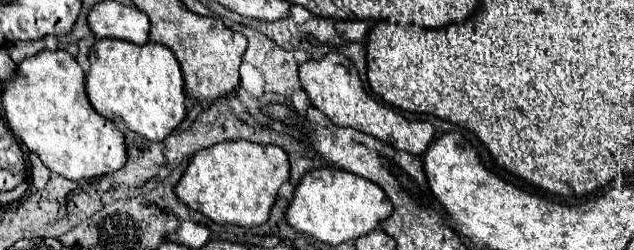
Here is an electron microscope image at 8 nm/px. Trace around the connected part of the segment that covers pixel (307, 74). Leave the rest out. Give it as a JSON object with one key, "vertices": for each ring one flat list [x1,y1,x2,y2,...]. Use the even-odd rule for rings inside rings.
{"vertices":[[329,53,319,61,307,61,299,67,299,77,303,91,309,95,311,103,325,113,335,125,351,127,361,133,373,135,385,143,389,143,397,151,407,151,413,155,421,155,427,151,435,137,435,127,427,121,409,121,397,111,385,107,383,103,375,101,371,95,365,93,361,79,357,75,357,69,351,65,351,61,341,53]]}

